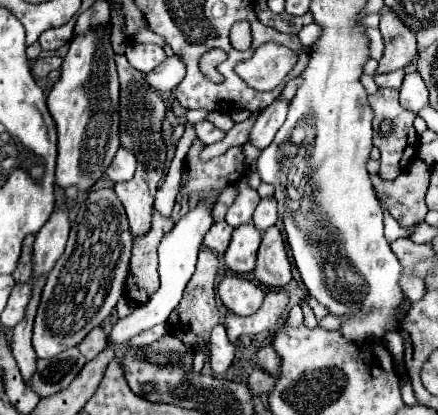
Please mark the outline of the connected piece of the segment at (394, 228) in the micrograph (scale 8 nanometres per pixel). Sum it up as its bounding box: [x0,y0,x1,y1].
[384,210,416,242]

